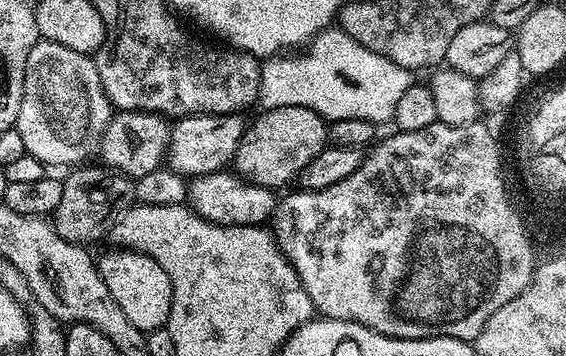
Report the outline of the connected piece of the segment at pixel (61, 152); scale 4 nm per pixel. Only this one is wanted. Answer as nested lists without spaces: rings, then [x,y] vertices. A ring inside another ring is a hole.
[[[39,40],[37,44],[28,52],[28,64],[24,68],[24,92],[20,100],[20,112],[18,113],[18,120],[16,123],[17,130],[24,138],[24,148],[27,154],[31,154],[36,160],[46,163],[47,167],[54,168],[54,166],[66,166],[65,168],[74,168],[79,164],[85,163],[86,158],[90,153],[99,149],[102,141],[102,133],[106,131],[106,125],[110,122],[112,117],[112,107],[108,96],[104,92],[104,88],[100,84],[100,72],[96,68],[93,57],[89,54],[81,54],[80,52],[72,52],[72,48],[64,48],[64,44],[56,44],[55,42],[48,42]]]

